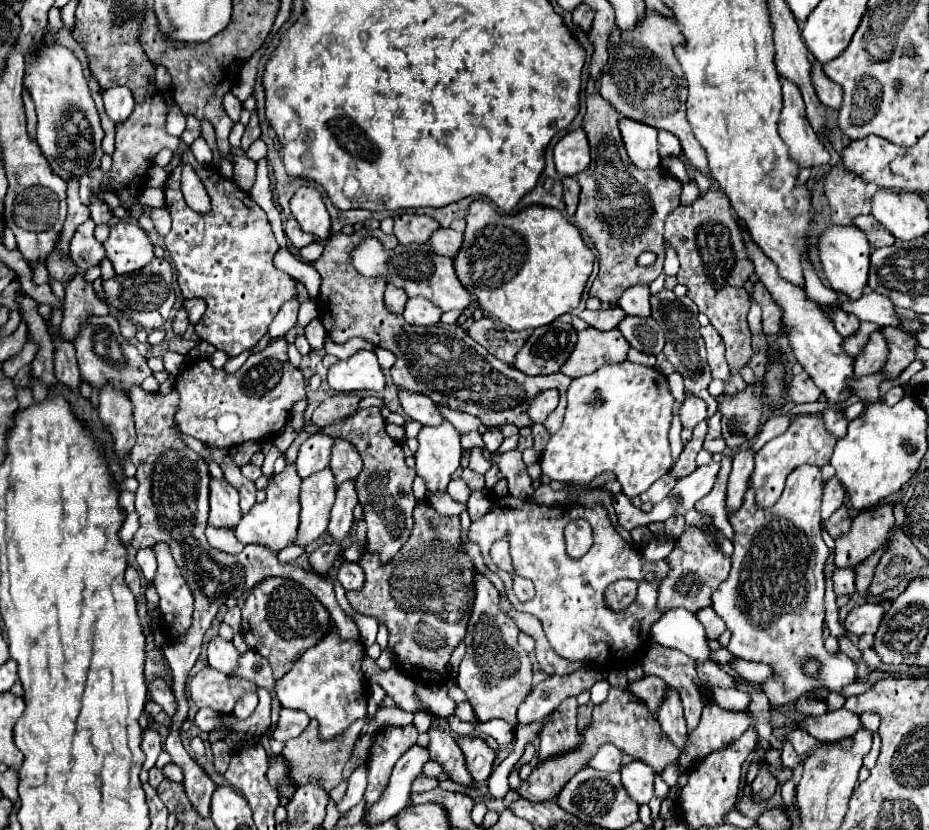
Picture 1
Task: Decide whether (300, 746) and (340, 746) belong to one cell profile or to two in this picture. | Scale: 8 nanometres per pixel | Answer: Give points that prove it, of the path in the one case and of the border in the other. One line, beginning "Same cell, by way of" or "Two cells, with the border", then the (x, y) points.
Same cell, by way of (320, 750)

